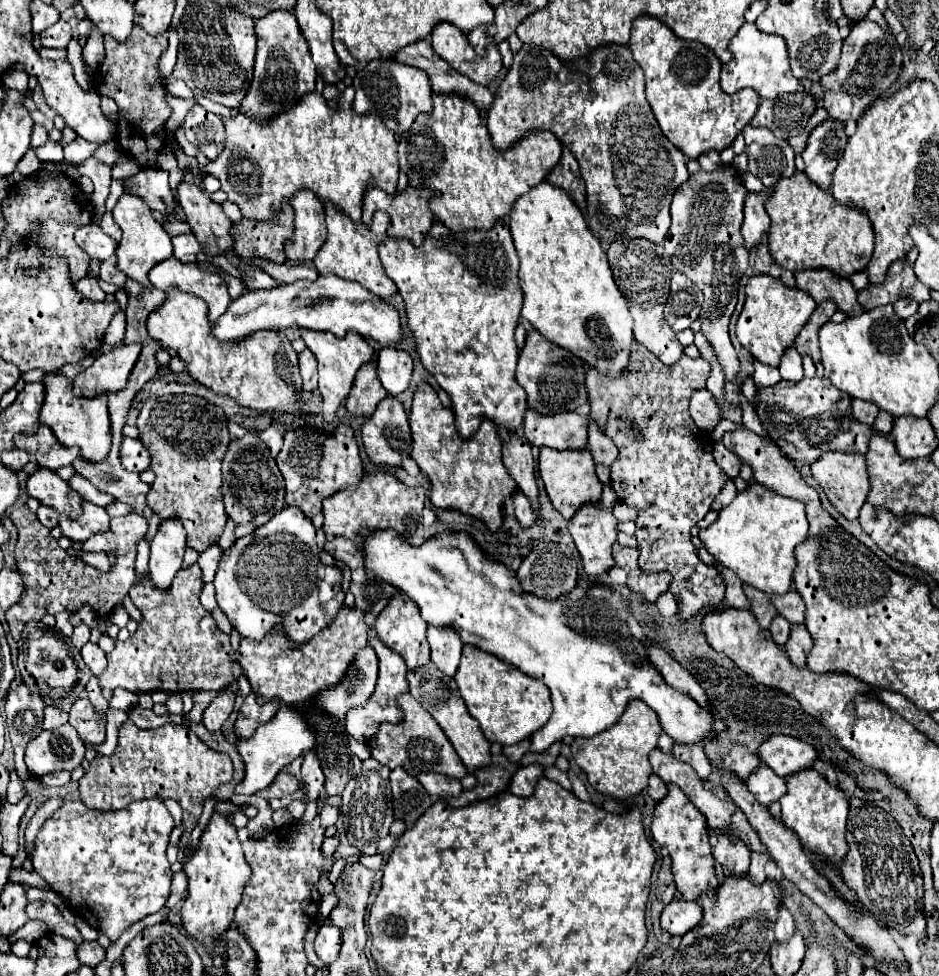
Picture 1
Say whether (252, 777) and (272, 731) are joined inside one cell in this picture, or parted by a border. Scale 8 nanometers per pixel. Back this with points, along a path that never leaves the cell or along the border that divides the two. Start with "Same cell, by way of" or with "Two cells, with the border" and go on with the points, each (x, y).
Same cell, by way of (261, 754)

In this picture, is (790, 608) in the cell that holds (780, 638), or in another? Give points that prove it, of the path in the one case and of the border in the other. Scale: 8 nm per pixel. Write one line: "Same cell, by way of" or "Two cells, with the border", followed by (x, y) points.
Two cells, with the border (777, 614), (783, 615), (784, 619), (787, 619), (788, 623), (791, 625)

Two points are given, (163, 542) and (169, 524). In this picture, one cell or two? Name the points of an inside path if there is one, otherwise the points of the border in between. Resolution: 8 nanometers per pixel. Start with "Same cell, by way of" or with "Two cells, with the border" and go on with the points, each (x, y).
Same cell, by way of (164, 542)

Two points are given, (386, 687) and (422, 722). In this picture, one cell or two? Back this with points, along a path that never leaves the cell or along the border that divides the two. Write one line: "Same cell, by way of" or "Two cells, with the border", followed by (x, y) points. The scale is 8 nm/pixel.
Two cells, with the border (367, 744), (370, 739), (376, 736), (380, 725), (384, 723), (397, 725), (404, 722), (403, 711), (400, 709), (397, 700), (400, 695), (409, 692)

